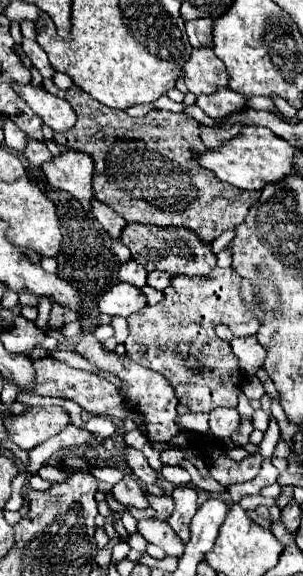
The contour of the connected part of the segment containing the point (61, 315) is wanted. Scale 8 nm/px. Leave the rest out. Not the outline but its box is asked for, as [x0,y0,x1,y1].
[49,305,79,329]

